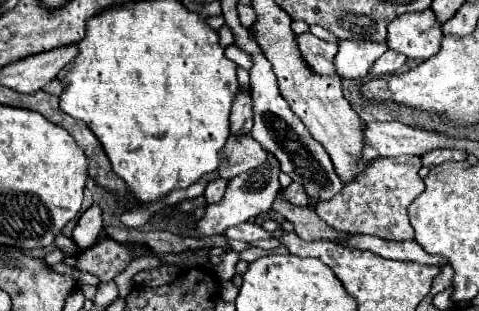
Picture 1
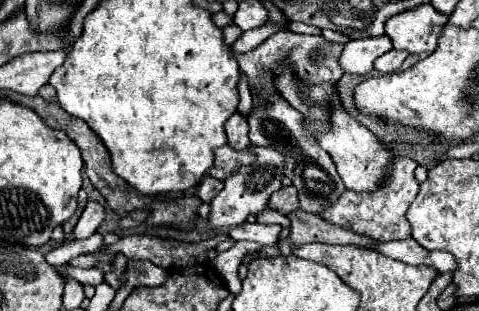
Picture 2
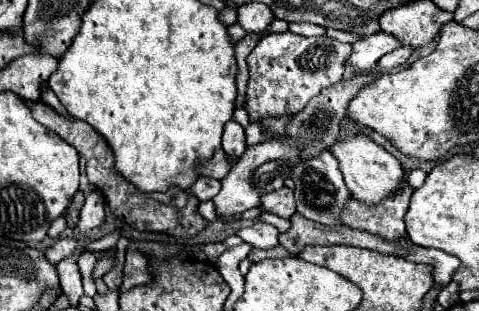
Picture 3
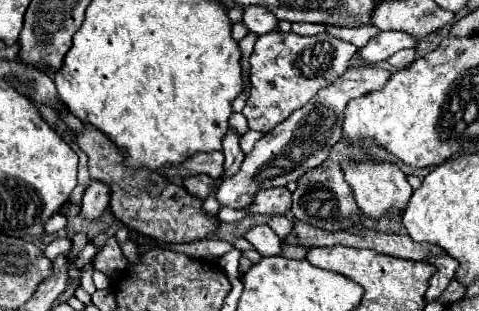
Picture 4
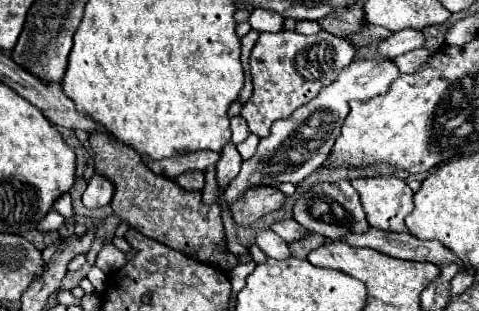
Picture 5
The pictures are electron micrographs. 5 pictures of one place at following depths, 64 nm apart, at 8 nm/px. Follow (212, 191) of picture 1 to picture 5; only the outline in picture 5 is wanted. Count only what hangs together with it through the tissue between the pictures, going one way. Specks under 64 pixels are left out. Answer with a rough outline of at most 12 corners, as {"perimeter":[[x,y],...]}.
{"perimeter":[[186,172],[176,182],[186,190],[204,188],[204,172]]}

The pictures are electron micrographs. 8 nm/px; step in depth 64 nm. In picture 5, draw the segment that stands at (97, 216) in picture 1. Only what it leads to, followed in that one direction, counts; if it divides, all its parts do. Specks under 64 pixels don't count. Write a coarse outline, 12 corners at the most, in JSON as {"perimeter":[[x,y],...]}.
{"perimeter":[[94,174],[82,202],[88,210],[110,204],[112,182]]}

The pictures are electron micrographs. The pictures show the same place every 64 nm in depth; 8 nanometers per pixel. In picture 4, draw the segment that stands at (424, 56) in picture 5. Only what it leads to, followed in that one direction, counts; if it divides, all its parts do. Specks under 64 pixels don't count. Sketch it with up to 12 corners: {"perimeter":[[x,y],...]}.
{"perimeter":[[400,50],[386,62],[394,68],[406,68],[414,62],[416,50]]}

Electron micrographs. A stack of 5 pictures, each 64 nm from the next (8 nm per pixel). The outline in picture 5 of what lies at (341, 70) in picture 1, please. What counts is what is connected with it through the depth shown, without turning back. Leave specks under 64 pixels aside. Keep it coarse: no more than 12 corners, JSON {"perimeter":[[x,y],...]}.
{"perimeter":[[400,30],[380,40],[376,52],[392,60],[424,46],[422,32]]}

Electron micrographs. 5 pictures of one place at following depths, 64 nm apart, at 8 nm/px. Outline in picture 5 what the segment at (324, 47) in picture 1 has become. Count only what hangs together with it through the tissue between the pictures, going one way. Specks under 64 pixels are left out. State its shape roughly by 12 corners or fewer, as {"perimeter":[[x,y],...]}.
{"perimeter":[[326,30],[260,34],[240,112],[268,136],[354,60]]}

